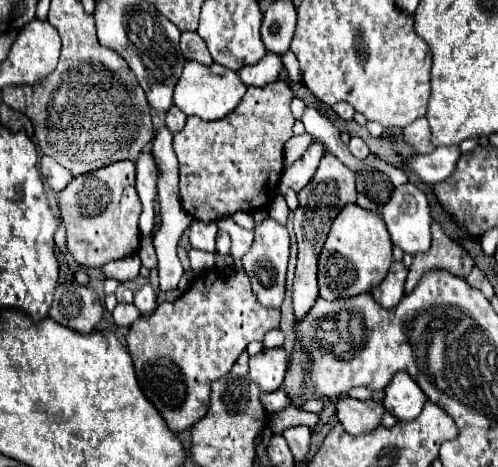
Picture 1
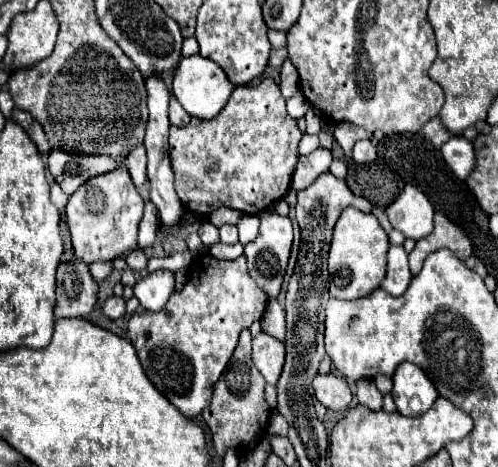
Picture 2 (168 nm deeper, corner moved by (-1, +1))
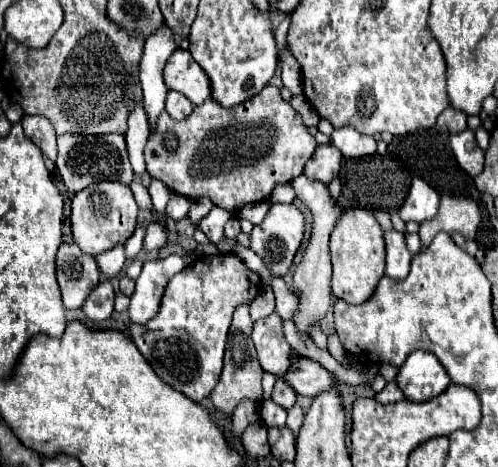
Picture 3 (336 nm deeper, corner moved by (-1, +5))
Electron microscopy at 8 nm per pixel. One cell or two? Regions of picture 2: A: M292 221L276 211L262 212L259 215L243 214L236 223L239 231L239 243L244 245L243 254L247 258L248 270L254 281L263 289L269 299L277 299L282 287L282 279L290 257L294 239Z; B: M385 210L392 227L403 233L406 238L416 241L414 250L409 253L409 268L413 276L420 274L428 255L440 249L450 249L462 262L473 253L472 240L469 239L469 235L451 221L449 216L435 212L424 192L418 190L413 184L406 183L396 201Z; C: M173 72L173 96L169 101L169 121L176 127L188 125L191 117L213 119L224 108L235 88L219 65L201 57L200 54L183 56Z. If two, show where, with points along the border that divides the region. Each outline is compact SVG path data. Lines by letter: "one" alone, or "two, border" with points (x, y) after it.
A: two, border (259, 215), (258, 232), (244, 246)
B: two, border (435, 212), (432, 217), (432, 230), (416, 241)
C: two, border (172, 96), (181, 106), (191, 116)

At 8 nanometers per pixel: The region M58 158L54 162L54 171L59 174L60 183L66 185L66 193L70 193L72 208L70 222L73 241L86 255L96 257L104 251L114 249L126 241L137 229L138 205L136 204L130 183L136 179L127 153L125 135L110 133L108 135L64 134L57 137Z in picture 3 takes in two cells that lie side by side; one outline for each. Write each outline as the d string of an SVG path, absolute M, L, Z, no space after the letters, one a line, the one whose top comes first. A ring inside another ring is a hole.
M110 133L108 135L64 134L57 137L58 158L54 162L54 171L59 174L60 183L66 185L66 193L71 195L100 181L120 181L130 185L136 179L127 153L125 135Z
M100 181L71 196L70 222L73 241L86 255L96 257L126 241L137 229L138 205L129 185L120 181Z

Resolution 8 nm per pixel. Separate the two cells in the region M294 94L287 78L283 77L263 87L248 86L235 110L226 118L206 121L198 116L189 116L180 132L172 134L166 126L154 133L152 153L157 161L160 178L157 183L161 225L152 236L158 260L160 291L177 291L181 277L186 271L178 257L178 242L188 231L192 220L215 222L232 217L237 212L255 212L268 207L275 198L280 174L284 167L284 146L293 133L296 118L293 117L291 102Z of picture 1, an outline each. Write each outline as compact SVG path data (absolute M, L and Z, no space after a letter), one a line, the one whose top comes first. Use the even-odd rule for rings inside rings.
M285 77L263 87L248 86L241 103L226 118L206 121L189 116L183 130L173 134L181 207L194 220L215 222L237 212L252 213L268 207L277 195L284 146L294 136L293 97Z
M166 126L154 133L154 142L152 153L155 161L157 161L160 178L157 183L158 200L160 204L161 225L155 234L152 236L152 246L154 247L156 257L158 260L158 278L160 291L177 291L181 277L186 271L178 257L178 242L182 235L188 231L193 217L185 212L181 207L180 194L179 194L179 170L178 160L175 155L172 145L173 134Z

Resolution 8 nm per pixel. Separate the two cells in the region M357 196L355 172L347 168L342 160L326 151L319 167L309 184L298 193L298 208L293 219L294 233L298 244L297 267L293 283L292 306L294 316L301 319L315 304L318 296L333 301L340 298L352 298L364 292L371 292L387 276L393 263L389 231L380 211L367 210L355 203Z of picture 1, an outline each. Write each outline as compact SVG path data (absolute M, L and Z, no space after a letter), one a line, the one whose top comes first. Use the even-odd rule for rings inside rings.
M326 151L320 160L319 167L309 184L298 193L298 208L293 219L294 233L298 244L297 267L293 283L292 306L294 316L301 319L312 308L319 296L316 271L318 256L327 238L328 230L341 208L347 204L355 203L357 196L355 172L347 168L342 160Z
M356 203L341 208L333 220L331 229L318 256L316 278L319 296L333 301L352 298L364 292L371 292L387 276L393 250L389 231L380 211L367 210Z

